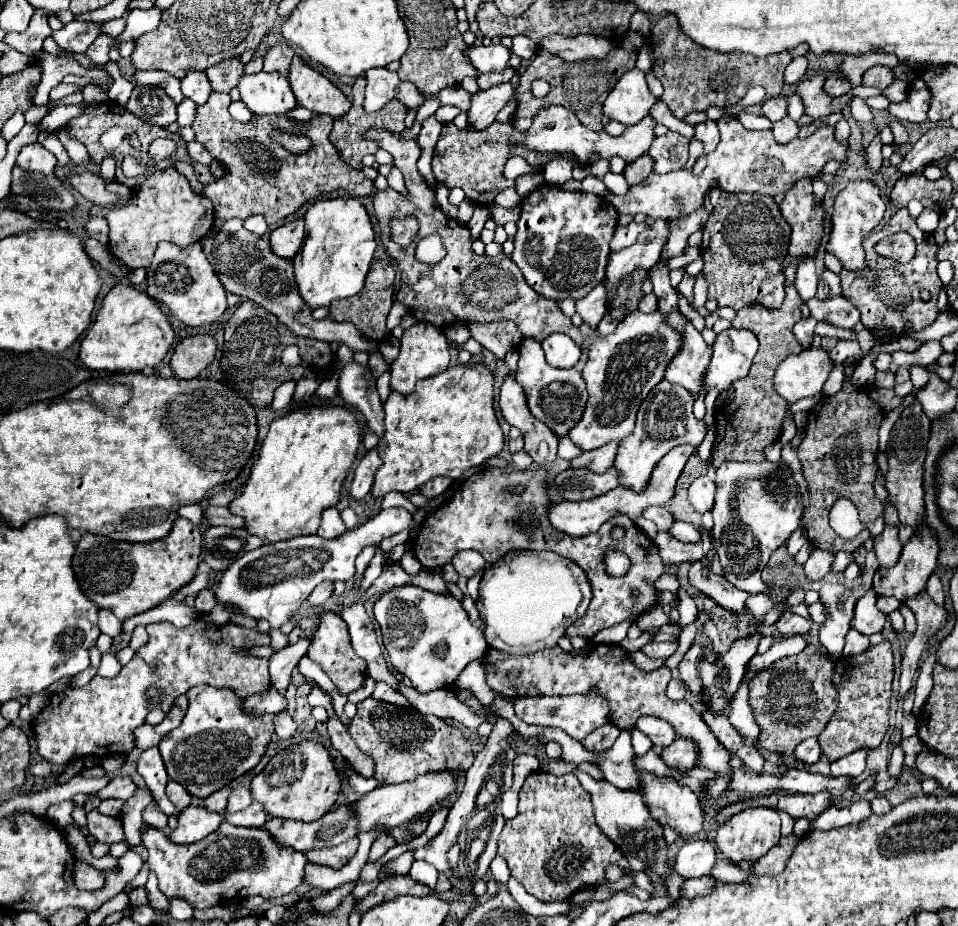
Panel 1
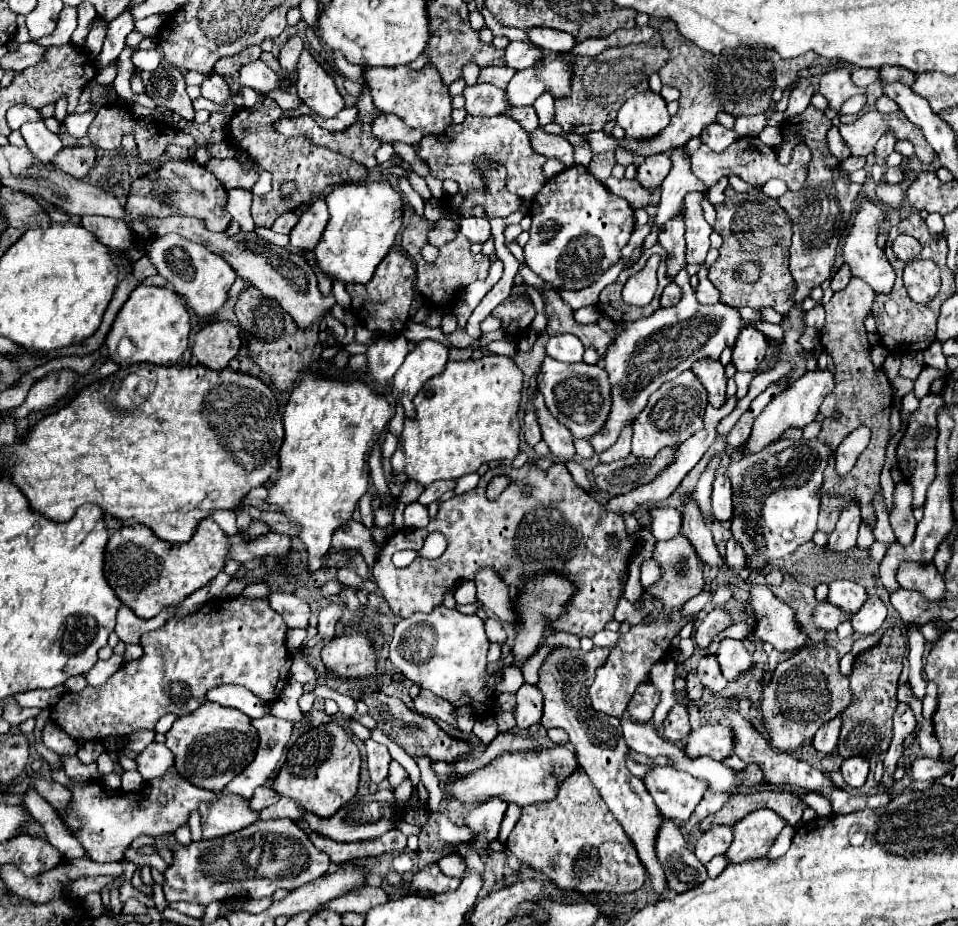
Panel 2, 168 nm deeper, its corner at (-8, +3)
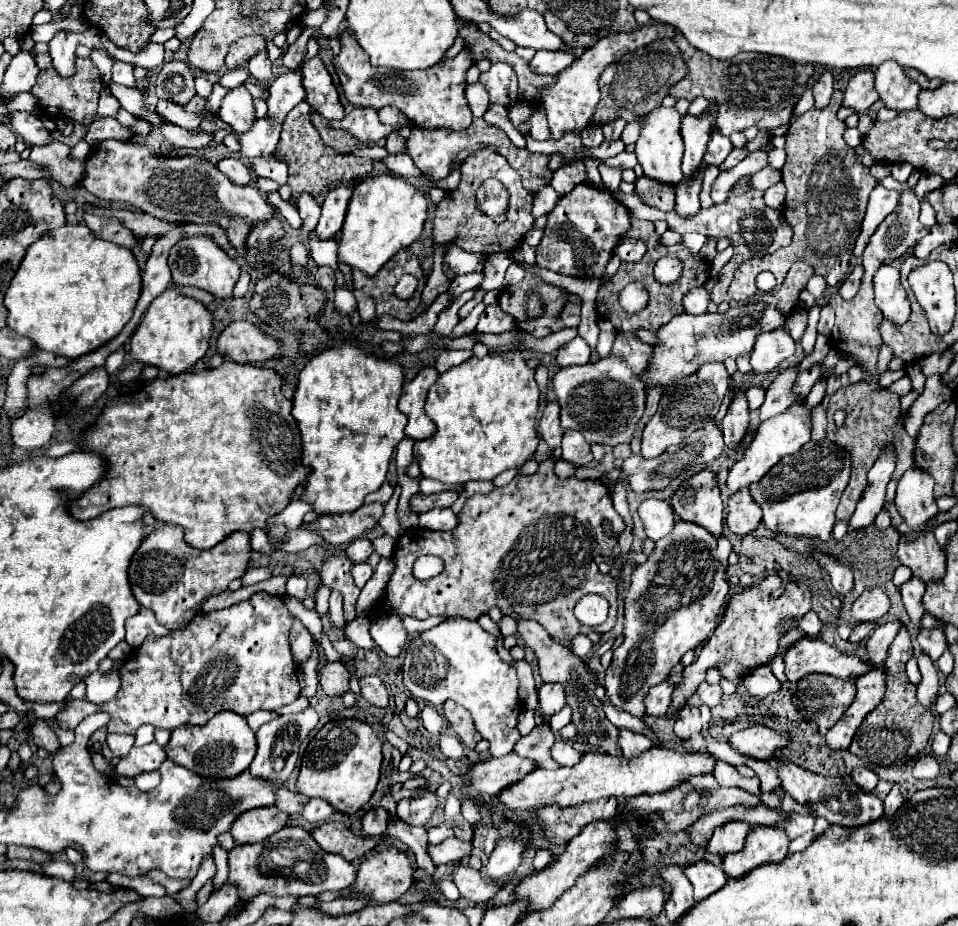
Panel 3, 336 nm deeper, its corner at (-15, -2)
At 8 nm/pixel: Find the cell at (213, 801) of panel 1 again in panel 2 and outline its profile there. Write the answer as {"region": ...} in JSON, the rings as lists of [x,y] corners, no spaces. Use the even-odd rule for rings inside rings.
{"region":[[[271,715],[255,719],[253,727],[259,733],[257,755],[255,755],[253,763],[223,789],[223,793],[233,793],[233,795],[241,795],[245,799],[251,799],[253,791],[259,785],[263,785],[269,779],[269,775],[273,773],[273,769],[277,767],[277,763],[283,755],[283,749],[291,737],[291,731],[293,731],[291,721],[271,717]]]}

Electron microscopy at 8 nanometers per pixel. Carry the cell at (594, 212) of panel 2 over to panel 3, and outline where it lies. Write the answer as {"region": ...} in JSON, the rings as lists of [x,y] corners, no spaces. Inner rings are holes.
{"region":[[[580,184],[570,194],[562,196],[560,202],[556,204],[556,208],[548,214],[548,224],[544,228],[542,242],[536,246],[536,264],[540,268],[548,268],[548,270],[564,274],[564,276],[580,276],[580,278],[582,276],[596,276],[596,278],[602,278],[604,266],[612,258],[614,246],[620,242],[622,234],[628,228],[630,228],[628,208],[624,208],[620,202],[616,202],[612,198],[612,194],[606,190],[600,190],[596,186],[590,186],[590,184]]]}

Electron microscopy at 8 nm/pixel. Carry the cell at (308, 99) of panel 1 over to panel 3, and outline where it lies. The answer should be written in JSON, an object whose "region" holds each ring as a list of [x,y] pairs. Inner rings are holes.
{"region":[[[320,56],[304,60],[300,70],[302,70],[302,86],[306,90],[306,102],[326,120],[342,120],[344,108],[338,100],[332,76],[328,74]]]}

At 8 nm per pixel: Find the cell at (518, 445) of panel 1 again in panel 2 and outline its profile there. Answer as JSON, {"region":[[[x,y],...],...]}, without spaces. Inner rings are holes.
{"region":[[[529,411],[529,413],[523,417],[523,435],[525,435],[527,445],[531,445],[531,447],[535,447],[535,445],[541,441],[541,431],[539,431],[537,417],[535,417],[533,411]]]}

